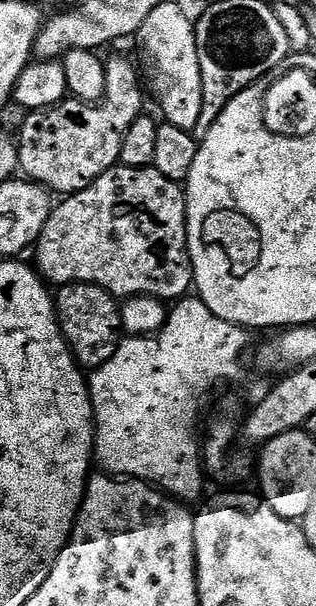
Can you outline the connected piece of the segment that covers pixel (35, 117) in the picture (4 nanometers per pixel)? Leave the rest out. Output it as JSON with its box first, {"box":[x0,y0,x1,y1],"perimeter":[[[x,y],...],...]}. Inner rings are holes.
{"box":[17,55,143,197],"perimeter":[[[119,55],[113,56],[111,60],[108,58],[105,66],[109,86],[100,102],[82,103],[77,98],[67,97],[53,107],[32,110],[32,115],[24,121],[23,128],[17,134],[18,170],[30,182],[41,184],[56,196],[66,197],[84,191],[93,180],[116,166],[120,162],[119,154],[123,151],[127,130],[138,121],[143,111],[143,91],[139,88],[141,75],[137,67],[135,72],[134,65]]]}

